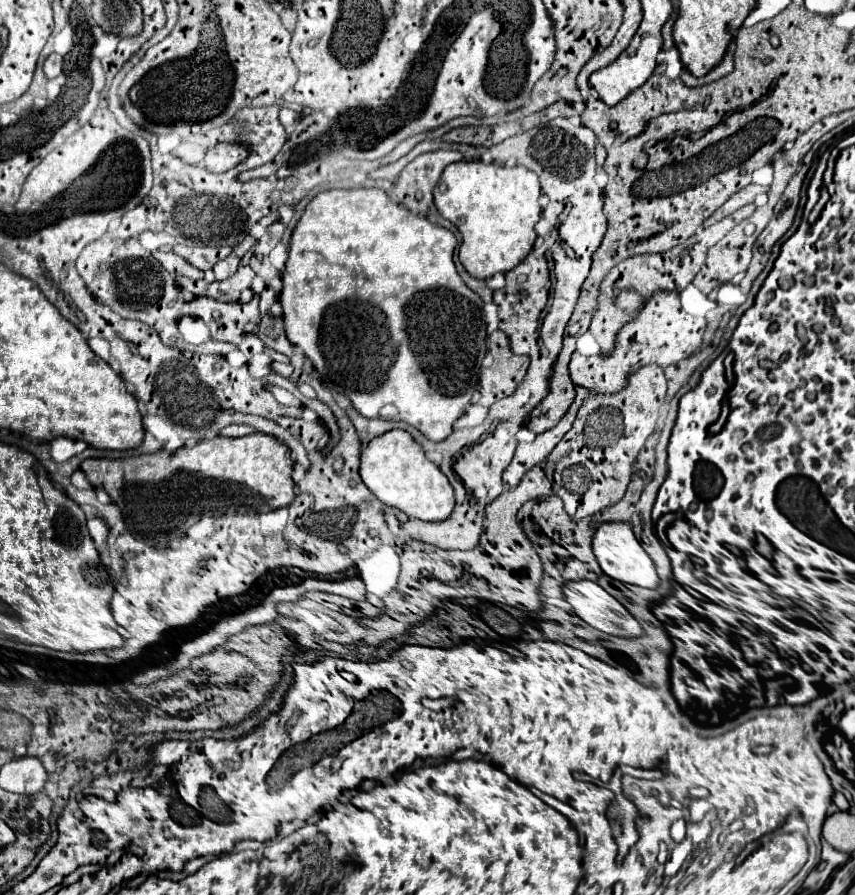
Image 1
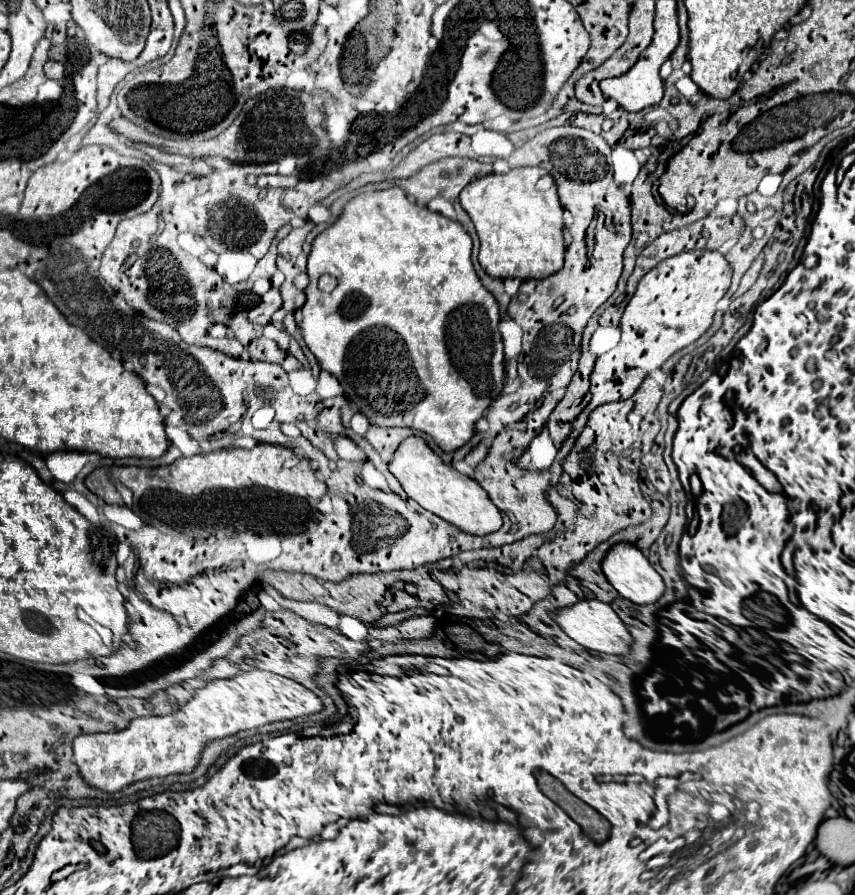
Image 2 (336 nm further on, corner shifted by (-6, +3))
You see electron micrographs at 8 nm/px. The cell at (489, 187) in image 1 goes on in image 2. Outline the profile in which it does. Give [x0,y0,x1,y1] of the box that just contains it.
[460,168,566,280]

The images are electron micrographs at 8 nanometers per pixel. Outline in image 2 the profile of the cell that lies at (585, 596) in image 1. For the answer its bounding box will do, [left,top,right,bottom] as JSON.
[554,600,632,656]

